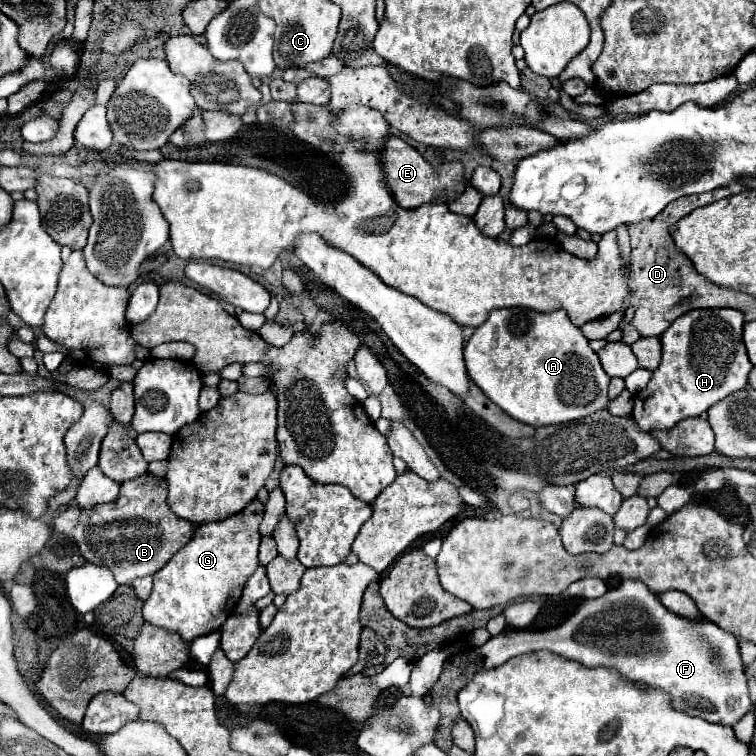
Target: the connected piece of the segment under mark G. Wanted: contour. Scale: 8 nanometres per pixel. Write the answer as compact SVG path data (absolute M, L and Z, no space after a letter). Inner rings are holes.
M253 499L243 511L209 525L201 525L193 539L179 549L173 559L153 575L153 593L145 601L143 617L147 623L179 633L185 641L193 641L203 633L219 631L225 619L235 611L241 591L259 567L259 523L263 505Z

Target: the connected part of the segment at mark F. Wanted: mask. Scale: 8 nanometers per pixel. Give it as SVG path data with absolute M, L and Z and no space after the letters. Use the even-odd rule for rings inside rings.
M625 579L617 589L603 597L581 601L569 621L555 629L503 631L501 635L491 637L485 645L473 649L469 663L475 665L477 657L481 657L483 663L479 671L495 669L521 653L541 649L579 661L585 667L615 669L621 679L629 683L661 689L671 697L675 709L709 723L735 725L751 709L737 637L721 631L705 617L687 619L671 613L639 579ZM565 627L577 627L577 635L569 635Z

